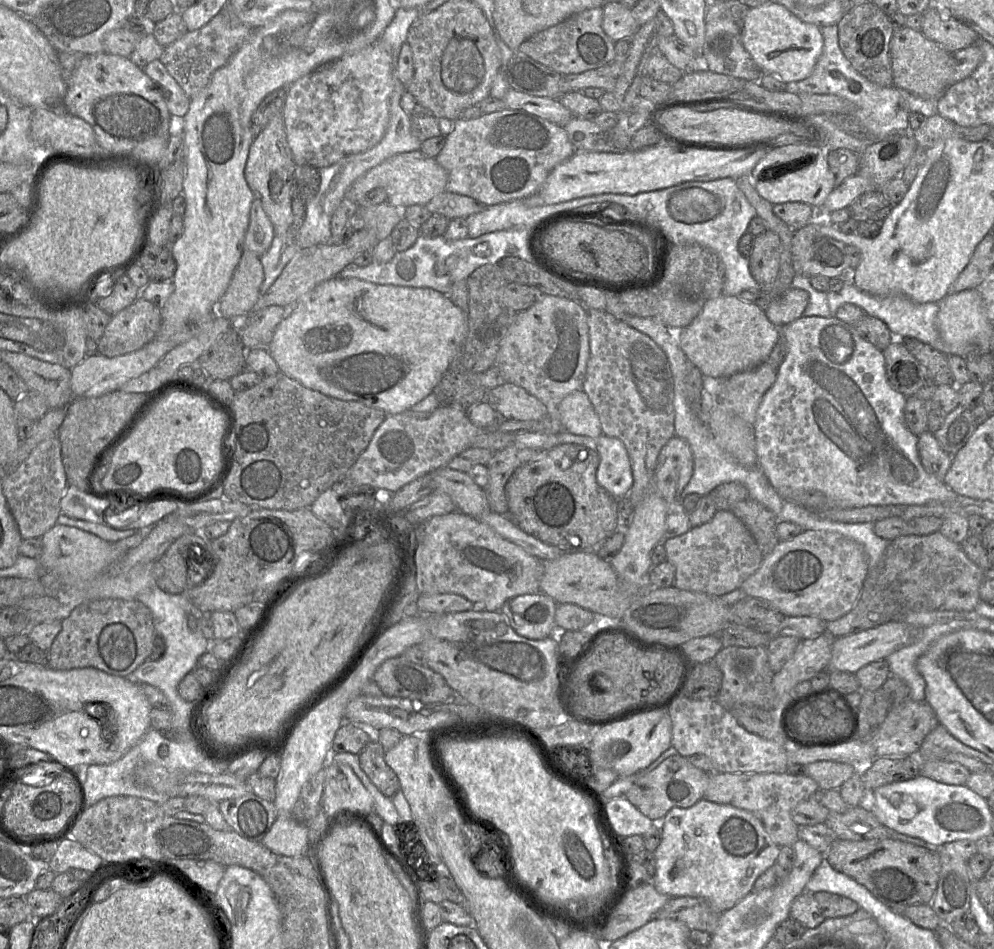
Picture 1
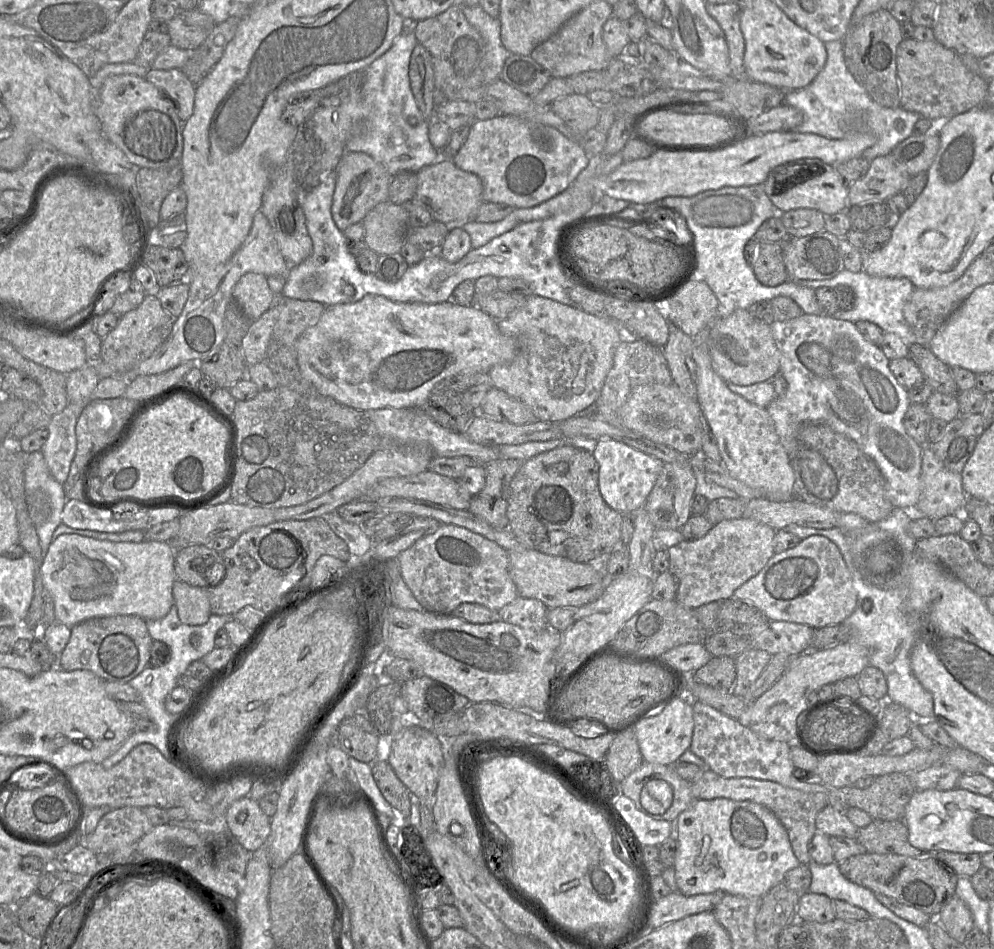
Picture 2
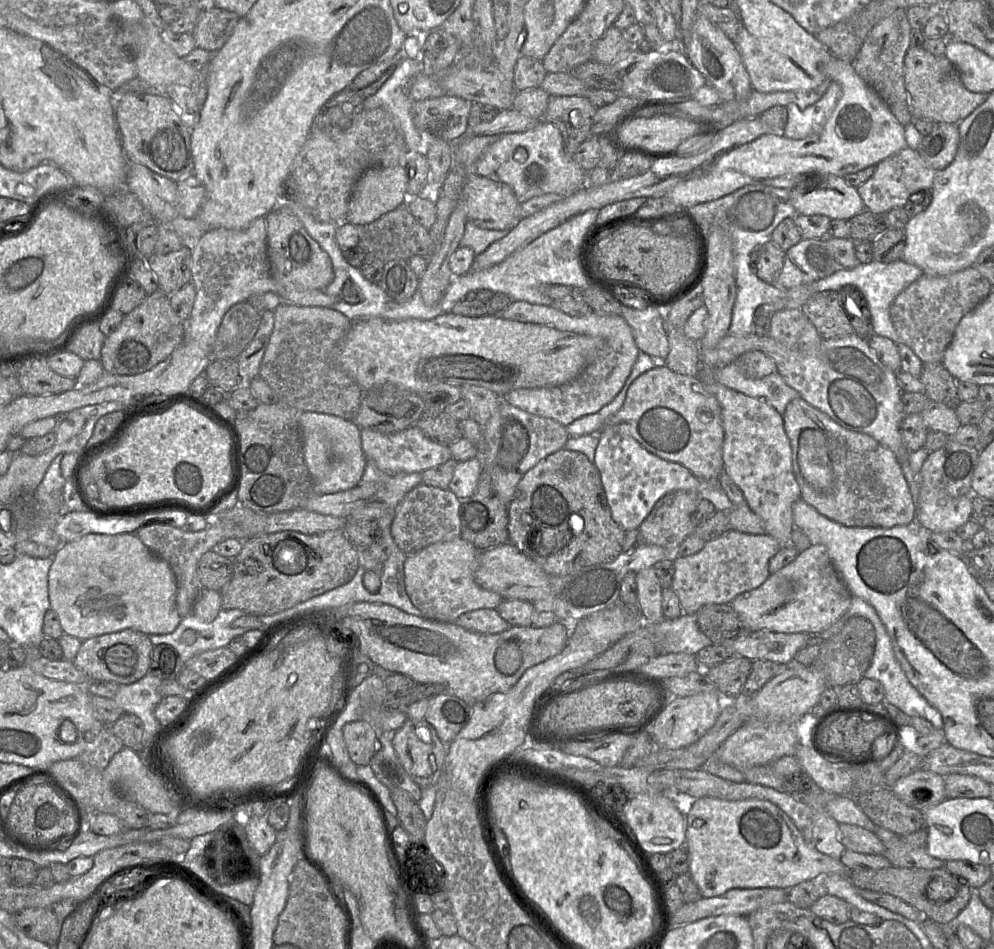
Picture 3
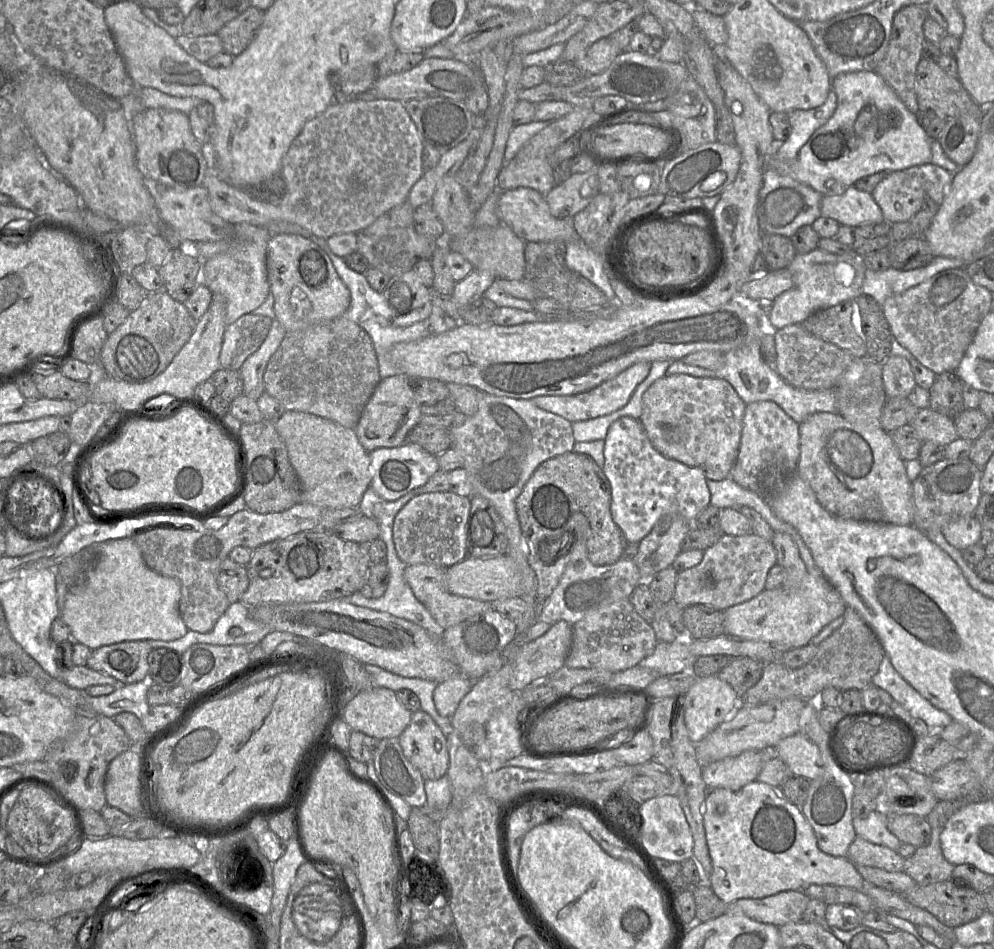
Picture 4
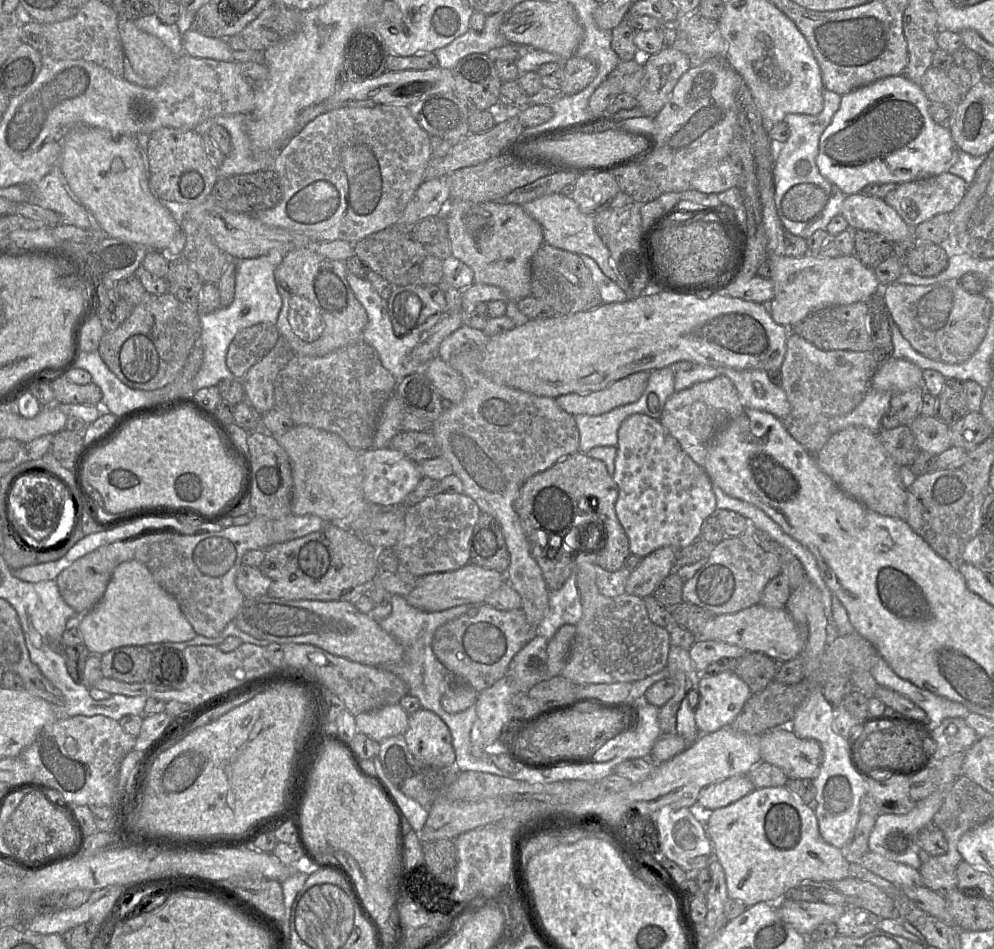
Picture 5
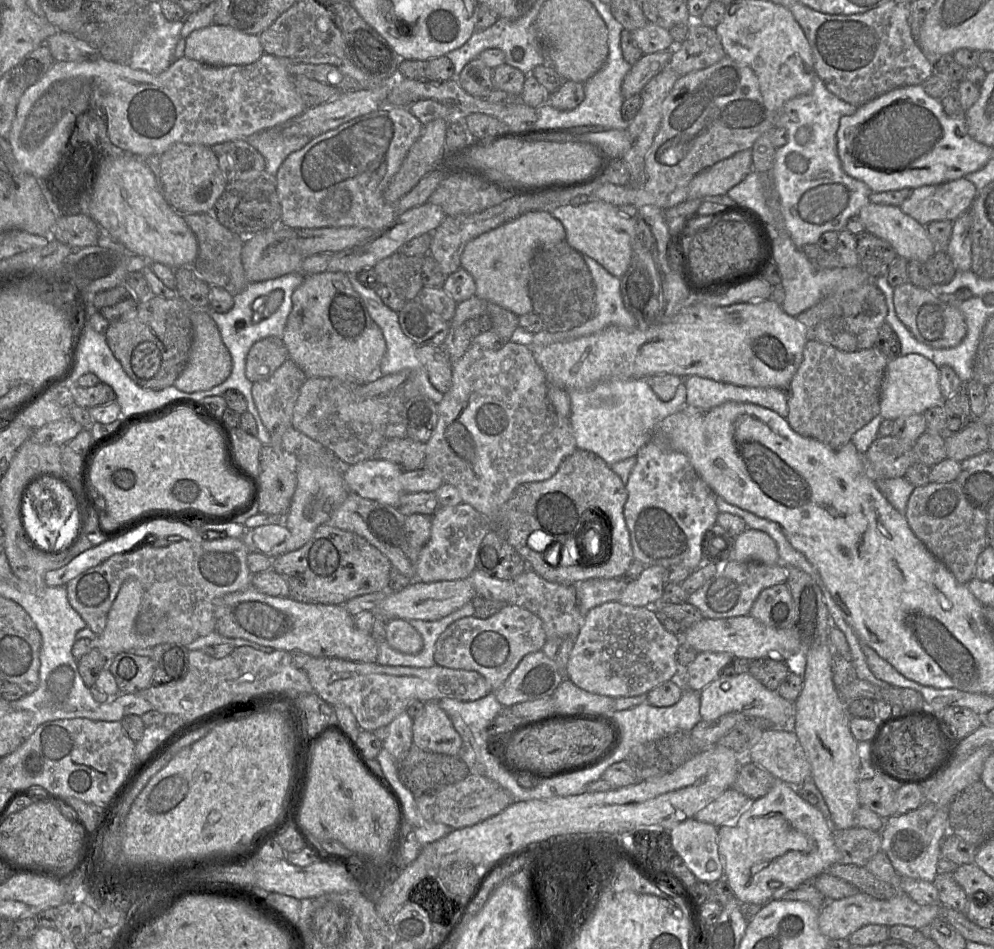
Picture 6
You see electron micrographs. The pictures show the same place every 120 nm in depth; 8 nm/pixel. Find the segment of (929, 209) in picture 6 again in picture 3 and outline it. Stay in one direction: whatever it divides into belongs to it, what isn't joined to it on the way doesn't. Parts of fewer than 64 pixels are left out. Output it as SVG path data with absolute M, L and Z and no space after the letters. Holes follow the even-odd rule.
M904 148L879 162L874 174L857 187L857 191L868 210L885 214L895 207L904 207L912 194L925 189L932 190L936 173L916 150Z

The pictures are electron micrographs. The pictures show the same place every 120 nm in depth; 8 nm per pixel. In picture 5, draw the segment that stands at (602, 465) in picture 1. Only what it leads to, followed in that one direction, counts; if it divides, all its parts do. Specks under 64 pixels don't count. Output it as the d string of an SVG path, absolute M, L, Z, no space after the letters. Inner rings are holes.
M644 414L626 418L618 430L616 449L612 478L618 486L619 495L615 511L628 537L630 553L643 558L662 547L682 549L701 537L704 521L718 511L712 482L704 469L683 451L659 419Z

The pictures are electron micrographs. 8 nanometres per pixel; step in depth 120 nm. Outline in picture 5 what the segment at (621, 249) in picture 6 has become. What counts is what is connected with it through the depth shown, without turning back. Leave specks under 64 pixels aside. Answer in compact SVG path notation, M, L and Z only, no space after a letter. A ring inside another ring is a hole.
M561 194L546 195L522 206L541 225L544 243L578 255L589 256L607 277L617 282L618 275L611 266L609 249L596 231L594 214L583 213L572 197Z

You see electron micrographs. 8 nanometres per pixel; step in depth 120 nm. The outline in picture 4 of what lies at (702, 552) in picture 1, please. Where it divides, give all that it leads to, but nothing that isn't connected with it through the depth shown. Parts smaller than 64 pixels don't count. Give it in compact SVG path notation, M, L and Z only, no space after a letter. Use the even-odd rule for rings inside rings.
M754 533L743 536L723 535L716 544L703 552L703 559L698 565L678 573L673 600L682 608L703 604L724 611L760 594L765 589L769 570L776 563L776 551L771 541Z

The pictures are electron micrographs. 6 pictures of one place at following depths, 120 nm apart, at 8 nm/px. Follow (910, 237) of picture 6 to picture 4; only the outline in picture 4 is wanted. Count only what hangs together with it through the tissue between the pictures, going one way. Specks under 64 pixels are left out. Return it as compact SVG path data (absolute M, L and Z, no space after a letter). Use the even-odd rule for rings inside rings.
M854 186L846 187L840 195L823 196L820 210L822 217L832 218L840 225L851 228L885 221L882 210L871 193Z

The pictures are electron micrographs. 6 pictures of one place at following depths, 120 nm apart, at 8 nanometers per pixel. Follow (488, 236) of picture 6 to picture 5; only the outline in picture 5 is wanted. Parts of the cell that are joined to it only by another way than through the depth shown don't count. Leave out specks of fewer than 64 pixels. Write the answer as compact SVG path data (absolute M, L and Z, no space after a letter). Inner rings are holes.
M448 199L438 216L447 225L452 255L473 271L473 284L499 287L513 302L531 295L531 259L544 236L539 222L522 205Z

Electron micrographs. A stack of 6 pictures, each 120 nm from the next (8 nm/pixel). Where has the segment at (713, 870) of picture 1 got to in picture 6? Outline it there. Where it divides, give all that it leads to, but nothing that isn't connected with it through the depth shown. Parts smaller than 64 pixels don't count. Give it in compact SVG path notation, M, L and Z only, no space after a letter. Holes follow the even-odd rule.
M777 781L765 796L752 801L735 821L720 826L717 843L720 855L725 858L724 878L740 903L766 904L839 863L831 823L819 809L806 802L795 787L782 781Z

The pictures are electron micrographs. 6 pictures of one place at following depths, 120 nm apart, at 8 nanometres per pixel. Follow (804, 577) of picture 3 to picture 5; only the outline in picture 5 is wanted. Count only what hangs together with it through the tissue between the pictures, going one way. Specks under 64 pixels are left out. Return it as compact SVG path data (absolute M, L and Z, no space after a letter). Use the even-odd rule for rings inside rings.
M758 603L732 614L715 616L706 624L695 641L721 641L743 648L747 653L764 653L778 663L800 656L804 641L786 608L768 608Z

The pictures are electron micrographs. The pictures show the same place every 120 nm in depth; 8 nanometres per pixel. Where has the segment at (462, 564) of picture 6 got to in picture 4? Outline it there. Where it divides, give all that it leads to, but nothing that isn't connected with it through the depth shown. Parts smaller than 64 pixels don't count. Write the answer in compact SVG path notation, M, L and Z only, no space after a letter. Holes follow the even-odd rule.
M446 492L420 494L412 498L396 515L393 540L399 558L406 565L428 564L449 568L467 557L466 526L470 497Z

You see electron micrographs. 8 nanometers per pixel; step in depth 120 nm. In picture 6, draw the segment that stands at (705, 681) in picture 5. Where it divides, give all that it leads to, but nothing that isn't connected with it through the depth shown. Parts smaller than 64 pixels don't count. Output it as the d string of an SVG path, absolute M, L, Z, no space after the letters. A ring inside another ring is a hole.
M749 673L733 676L720 675L700 691L700 715L703 721L716 720L728 713L741 713L747 718L767 722L769 727L793 732L795 703L781 697L776 690L769 690Z

